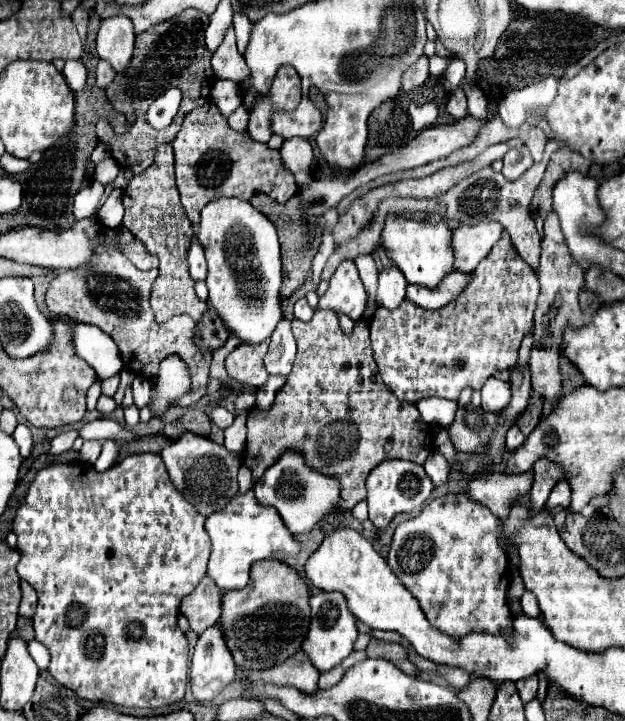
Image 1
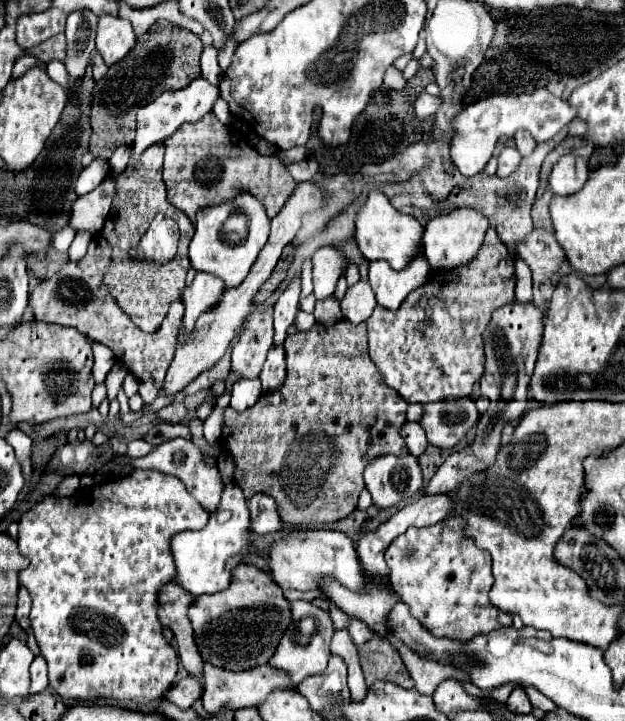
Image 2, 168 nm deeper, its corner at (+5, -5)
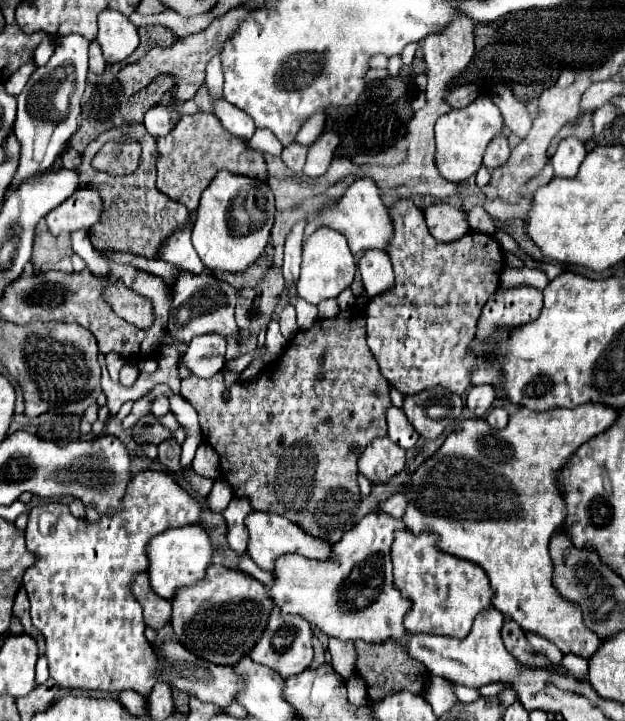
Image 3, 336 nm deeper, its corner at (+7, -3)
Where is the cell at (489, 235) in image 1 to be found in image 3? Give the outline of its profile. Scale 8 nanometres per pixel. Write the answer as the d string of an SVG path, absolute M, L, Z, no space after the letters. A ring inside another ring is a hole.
M445 203L431 205L425 209L425 221L429 233L441 243L453 243L465 237L471 227L467 221L467 213L457 207L449 207Z

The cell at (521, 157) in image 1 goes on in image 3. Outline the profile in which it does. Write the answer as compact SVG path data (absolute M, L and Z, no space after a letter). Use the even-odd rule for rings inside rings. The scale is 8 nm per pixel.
M499 133L499 135L489 143L489 147L487 147L487 151L485 151L485 157L483 157L483 165L485 165L489 171L493 171L493 169L505 165L505 161L509 159L509 153L511 153L511 147L509 147L509 143L507 143L507 137L505 137L503 133Z

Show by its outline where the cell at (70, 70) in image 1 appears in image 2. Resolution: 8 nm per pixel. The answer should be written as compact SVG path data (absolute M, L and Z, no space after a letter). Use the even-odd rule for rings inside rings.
M49 61L47 67L45 67L45 71L47 71L49 79L53 79L55 83L59 83L61 87L67 85L67 71L65 71L65 67L63 67L61 61Z

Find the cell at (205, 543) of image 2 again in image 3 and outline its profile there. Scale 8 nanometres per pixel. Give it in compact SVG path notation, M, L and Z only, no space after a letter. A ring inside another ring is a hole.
M185 525L167 529L165 533L153 537L147 547L147 557L149 557L149 579L153 591L159 597L171 599L175 589L195 585L197 581L205 579L207 567L213 561L213 545L203 525Z

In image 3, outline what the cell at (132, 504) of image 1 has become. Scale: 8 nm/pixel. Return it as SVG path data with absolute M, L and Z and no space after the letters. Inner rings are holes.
M141 471L133 475L121 499L121 511L101 515L97 523L73 517L68 505L61 502L50 504L50 509L45 509L45 504L31 509L25 543L35 555L35 565L25 571L23 587L31 601L31 621L47 643L45 657L49 661L49 675L59 687L99 689L109 693L131 689L145 697L151 693L153 685L159 681L157 671L161 657L157 657L155 647L145 639L147 625L143 621L141 603L129 593L129 585L137 573L149 569L145 545L149 545L153 535L169 527L193 525L199 521L201 511L203 505L179 485L175 475L163 471Z

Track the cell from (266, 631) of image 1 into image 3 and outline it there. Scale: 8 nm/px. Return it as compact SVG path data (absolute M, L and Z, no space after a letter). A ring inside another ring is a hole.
M211 565L203 581L177 589L171 625L179 643L197 657L215 665L235 665L251 653L261 633L265 633L271 609L273 599L261 581L237 569Z

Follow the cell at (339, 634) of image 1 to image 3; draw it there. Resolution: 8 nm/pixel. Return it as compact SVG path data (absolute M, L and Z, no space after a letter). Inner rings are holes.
M273 609L267 629L259 643L251 651L251 659L259 665L267 665L277 671L283 679L303 673L313 661L313 629L303 617L281 613L281 609Z

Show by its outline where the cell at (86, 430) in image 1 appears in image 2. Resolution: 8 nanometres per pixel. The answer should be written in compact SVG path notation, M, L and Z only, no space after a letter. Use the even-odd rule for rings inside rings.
M137 439L137 441L131 441L129 443L129 457L145 457L149 451L151 451L153 447L147 443L147 441L141 441L141 439Z

